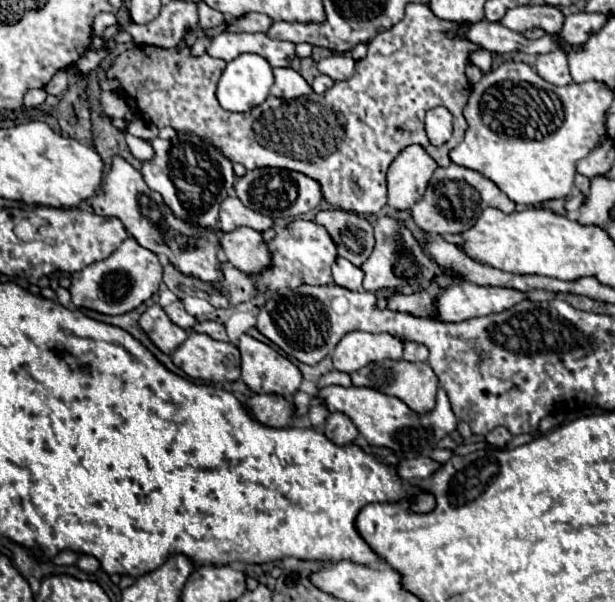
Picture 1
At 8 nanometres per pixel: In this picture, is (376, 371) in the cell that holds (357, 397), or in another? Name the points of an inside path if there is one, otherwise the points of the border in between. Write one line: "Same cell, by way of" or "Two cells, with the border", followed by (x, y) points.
Two cells, with the border (352, 385), (372, 388), (389, 396), (396, 396), (419, 414), (426, 414), (435, 407), (439, 388)

